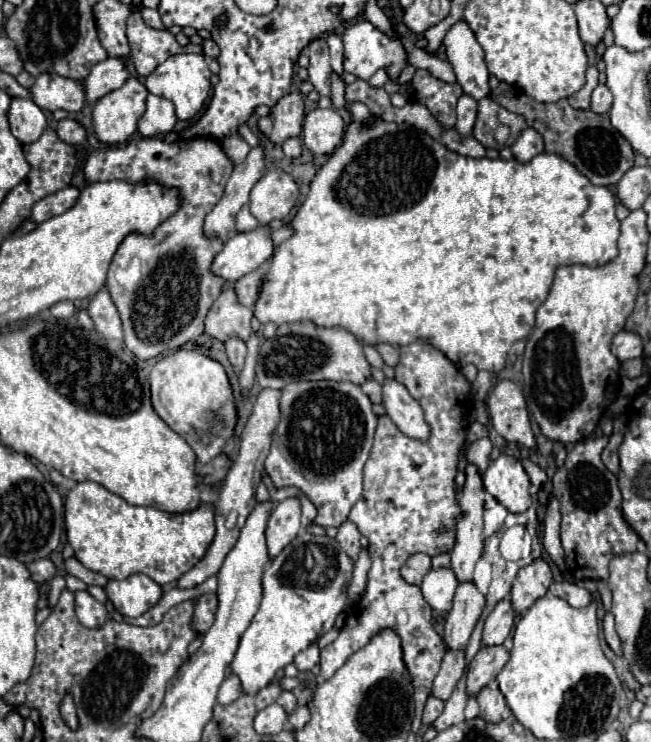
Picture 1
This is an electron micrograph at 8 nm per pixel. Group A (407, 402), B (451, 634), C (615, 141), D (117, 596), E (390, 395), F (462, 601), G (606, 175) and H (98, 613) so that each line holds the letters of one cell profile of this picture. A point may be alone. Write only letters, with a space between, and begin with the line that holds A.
A E
B F
C G
D
H

